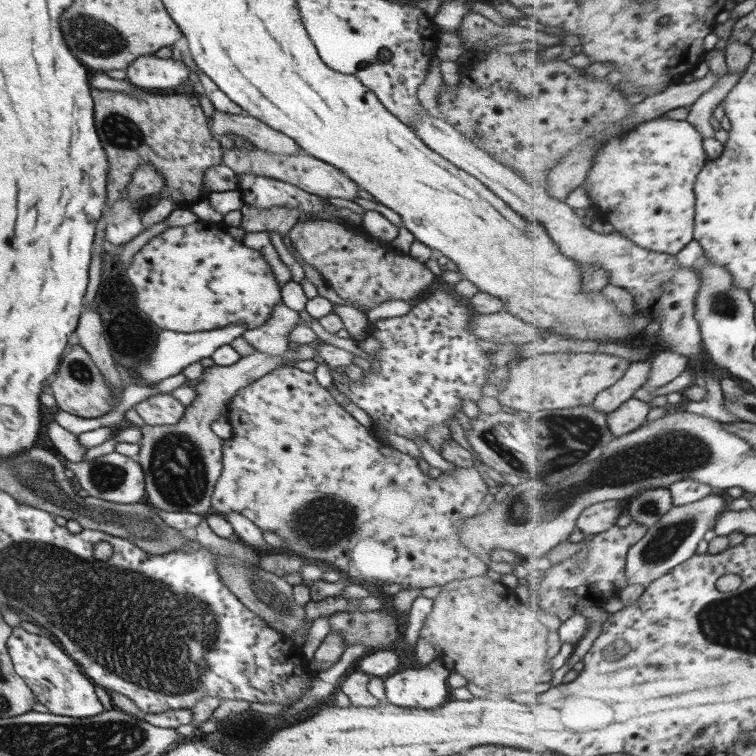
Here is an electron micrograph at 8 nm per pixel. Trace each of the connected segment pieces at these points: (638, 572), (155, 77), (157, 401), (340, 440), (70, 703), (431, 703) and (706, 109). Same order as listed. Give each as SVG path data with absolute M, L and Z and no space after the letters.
M715 488L714 494L688 506L674 507L653 527L642 541L634 545L629 554L629 584L648 587L659 578L670 574L677 566L696 556L700 542L708 530L714 529L721 516L729 510L729 497L725 489Z
M178 55L170 58L141 56L127 69L127 79L142 89L174 89L189 80L190 72Z
M156 394L133 407L146 425L175 425L185 408L172 394Z
M280 366L278 370L272 370L262 378L255 380L254 383L242 387L238 394L230 399L228 406L226 417L232 425L233 436L228 440L223 440L223 470L213 490L211 512L224 516L227 516L230 511L239 512L259 526L261 530L275 532L284 538L288 545L282 547L280 551L290 555L296 554L301 558L328 562L326 565L328 568L338 568L343 577L351 582L366 585L374 591L391 584L401 584L404 586L403 589L442 586L455 580L484 576L488 570L484 562L462 544L459 536L459 528L463 526L463 522L479 514L479 511L484 508L484 496L489 493L489 486L486 485L482 474L475 467L468 469L460 467L454 473L442 473L438 478L424 475L417 460L408 454L402 454L391 445L382 443L373 429L367 429L356 421L332 398L326 388L318 384L314 374L302 372L292 366Z
M23 627L12 628L7 640L7 651L18 676L35 696L35 700L52 714L72 718L88 718L104 712L104 707L94 692L94 685L77 662L66 654L53 637L33 634Z
M437 656L424 668L405 669L385 676L388 703L410 709L438 708L448 696L446 678L449 673Z
M746 70L729 73L712 90L701 95L700 100L690 108L687 120L698 127L698 131L705 135L705 139L716 136L717 127L713 127L712 124L714 112L728 98L731 90L740 82L745 72Z

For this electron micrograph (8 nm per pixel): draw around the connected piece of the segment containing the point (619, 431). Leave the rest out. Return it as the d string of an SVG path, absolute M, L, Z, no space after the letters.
M643 395L632 398L616 412L608 414L608 423L612 432L621 437L638 430L648 420L651 406Z

